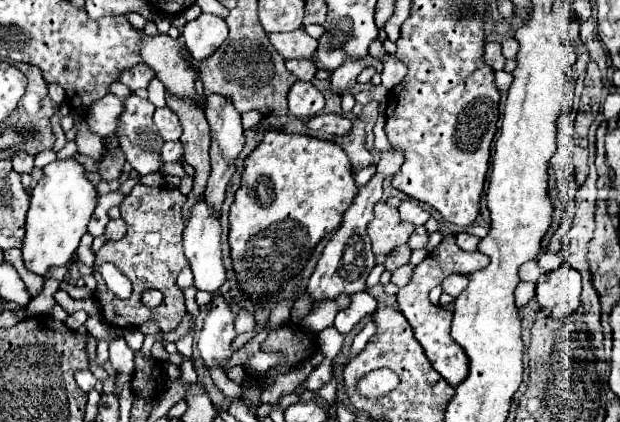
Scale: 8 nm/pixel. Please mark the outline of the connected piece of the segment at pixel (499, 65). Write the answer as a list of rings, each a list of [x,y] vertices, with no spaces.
[[[488,43],[486,51],[484,51],[484,61],[494,69],[494,71],[502,71],[504,69],[504,55],[500,51],[500,43]]]

